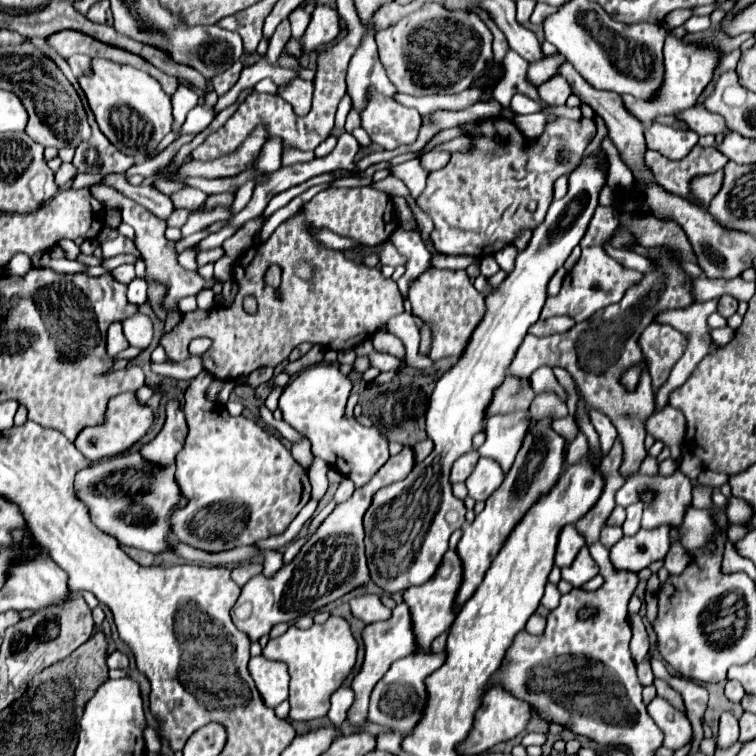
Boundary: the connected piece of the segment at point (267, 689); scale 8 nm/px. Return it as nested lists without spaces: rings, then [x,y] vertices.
[[[262,654],[252,656],[248,662],[250,676],[256,682],[258,692],[262,694],[264,702],[272,708],[276,708],[280,702],[288,698],[288,670],[284,662],[268,660]]]

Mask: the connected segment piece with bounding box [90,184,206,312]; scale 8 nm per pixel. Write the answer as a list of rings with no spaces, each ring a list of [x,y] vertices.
[[[92,184],[92,186],[90,186],[90,192],[92,192],[92,196],[94,196],[98,202],[102,202],[106,208],[114,208],[114,206],[120,208],[120,206],[122,206],[124,222],[134,228],[134,232],[136,232],[136,238],[134,238],[136,248],[140,250],[140,254],[142,254],[142,258],[144,258],[144,262],[146,262],[146,280],[156,282],[156,284],[162,284],[162,286],[166,288],[166,296],[164,296],[164,300],[162,300],[162,306],[164,306],[166,312],[168,312],[170,308],[178,306],[178,300],[180,300],[180,298],[184,298],[184,296],[194,296],[194,294],[206,284],[206,282],[200,278],[198,272],[184,270],[184,268],[178,264],[176,242],[172,242],[172,240],[168,240],[168,238],[164,236],[164,228],[166,228],[164,220],[156,218],[156,216],[154,216],[152,212],[148,212],[144,206],[140,206],[140,204],[136,204],[134,200],[122,196],[120,192],[116,192],[116,190],[110,188],[110,186]]]

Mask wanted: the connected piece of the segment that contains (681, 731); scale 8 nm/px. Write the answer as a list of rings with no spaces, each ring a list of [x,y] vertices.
[[[656,696],[648,704],[648,712],[656,720],[656,724],[660,724],[660,728],[664,732],[666,748],[678,750],[692,742],[692,726],[688,722],[688,718],[682,712],[678,712],[676,708],[672,708],[666,700]]]

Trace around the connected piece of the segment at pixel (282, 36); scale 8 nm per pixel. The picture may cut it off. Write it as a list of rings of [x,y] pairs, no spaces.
[[[286,18],[286,20],[282,20],[278,24],[278,28],[274,30],[274,34],[270,38],[270,46],[268,46],[268,58],[270,58],[270,62],[276,62],[278,60],[280,52],[286,46],[288,40],[290,40],[290,20]]]

